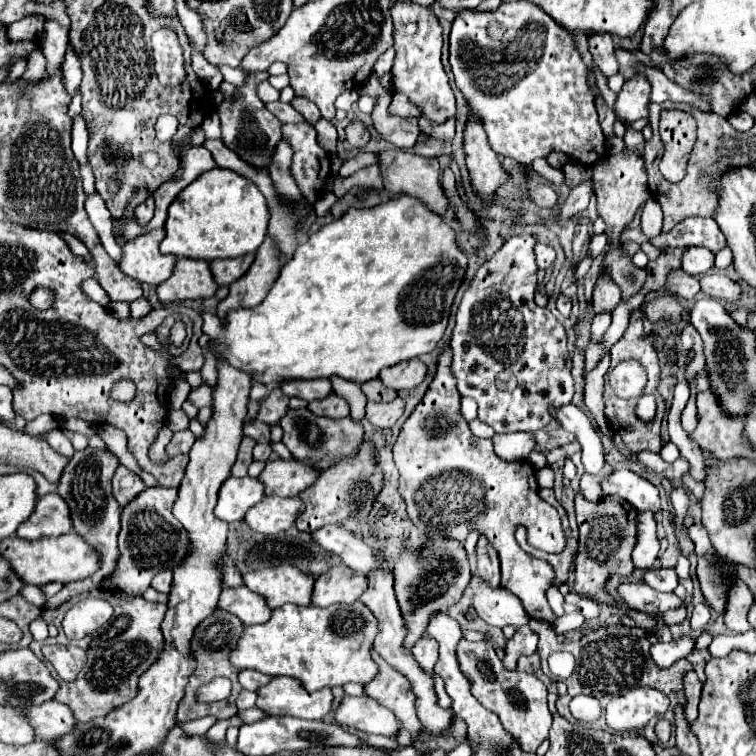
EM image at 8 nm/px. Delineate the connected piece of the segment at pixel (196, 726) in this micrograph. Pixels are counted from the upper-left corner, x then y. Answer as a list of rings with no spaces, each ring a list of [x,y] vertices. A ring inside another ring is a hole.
[[[202,716],[200,720],[194,720],[194,722],[178,722],[178,726],[186,732],[186,734],[204,734],[208,732],[210,726],[214,726],[218,722],[216,716]]]

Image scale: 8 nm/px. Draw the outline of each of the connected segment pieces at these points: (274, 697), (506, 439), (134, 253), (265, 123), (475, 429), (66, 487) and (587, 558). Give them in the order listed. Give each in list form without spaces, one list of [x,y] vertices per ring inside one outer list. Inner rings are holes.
[[[290,676],[272,678],[258,690],[256,706],[268,714],[288,714],[302,720],[322,720],[330,714],[334,694],[330,688],[306,692],[306,688]]]
[[[514,432],[514,434],[496,434],[492,438],[494,450],[498,456],[506,460],[526,460],[528,454],[534,450],[536,440],[528,432]]]
[[[164,228],[152,230],[148,234],[142,234],[122,246],[124,258],[120,262],[120,268],[126,276],[146,282],[146,284],[160,284],[172,276],[172,270],[176,266],[174,256],[164,256],[158,250],[158,244],[166,236]]]
[[[268,72],[248,76],[248,84],[240,86],[238,94],[232,100],[222,102],[222,106],[218,108],[220,122],[222,122],[222,140],[240,158],[244,158],[248,164],[254,164],[258,168],[266,168],[266,162],[270,160],[270,154],[274,152],[278,138],[282,138],[282,130],[280,130],[282,122],[264,108],[264,102],[254,92],[254,84],[266,78],[268,78]]]
[[[478,418],[470,422],[470,430],[472,430],[472,434],[474,434],[476,438],[492,438],[492,436],[494,436],[494,430],[492,430],[490,426],[486,426],[484,422],[480,422]]]
[[[86,448],[86,450],[78,450],[74,452],[72,460],[68,462],[62,478],[60,478],[60,484],[58,484],[58,494],[68,502],[70,506],[70,514],[72,514],[72,522],[74,522],[74,528],[76,532],[90,544],[94,546],[100,556],[102,556],[102,568],[98,570],[98,574],[86,578],[86,580],[80,580],[80,582],[72,582],[72,584],[66,584],[58,594],[56,598],[50,598],[46,602],[45,608],[56,608],[58,604],[64,604],[66,600],[70,600],[70,596],[76,596],[80,592],[90,592],[94,588],[100,586],[102,578],[114,570],[116,566],[116,560],[118,560],[118,532],[120,532],[120,508],[118,508],[118,502],[112,494],[112,476],[116,472],[116,468],[120,466],[116,454],[112,450],[92,450],[92,448]]]
[[[579,491],[575,497],[575,515],[580,538],[578,538],[578,554],[576,554],[576,580],[574,590],[582,596],[588,596],[602,604],[612,604],[614,600],[604,592],[604,584],[610,574],[630,574],[632,550],[636,546],[636,516],[638,512],[626,500],[622,500],[622,518],[620,518],[620,498],[604,496],[598,504],[588,504],[588,500]]]

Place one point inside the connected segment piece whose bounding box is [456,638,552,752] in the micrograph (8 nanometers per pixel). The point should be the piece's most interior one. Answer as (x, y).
(519, 699)

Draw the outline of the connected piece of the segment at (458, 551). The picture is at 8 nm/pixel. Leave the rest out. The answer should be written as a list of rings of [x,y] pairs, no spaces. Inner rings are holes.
[[[432,538],[420,554],[402,554],[396,560],[394,568],[396,576],[396,598],[402,610],[402,616],[408,622],[410,634],[406,636],[406,646],[414,646],[414,642],[426,632],[426,622],[438,610],[446,610],[450,604],[458,602],[464,588],[470,580],[470,564],[466,552],[460,542],[446,542],[444,538]]]

